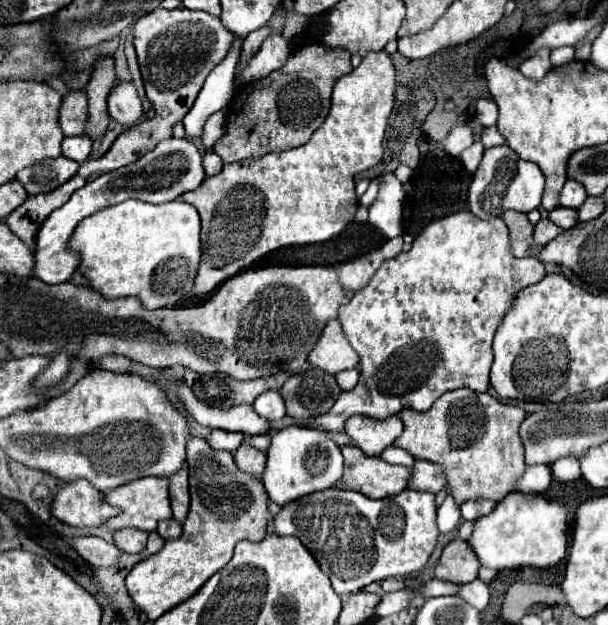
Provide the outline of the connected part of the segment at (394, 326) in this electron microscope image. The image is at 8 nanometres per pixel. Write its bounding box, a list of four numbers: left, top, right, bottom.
[313,211,545,431]

